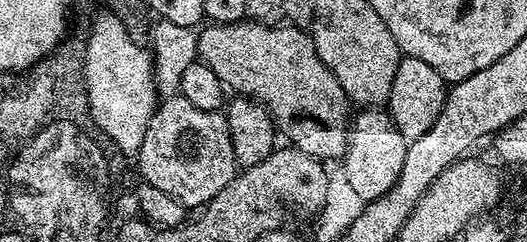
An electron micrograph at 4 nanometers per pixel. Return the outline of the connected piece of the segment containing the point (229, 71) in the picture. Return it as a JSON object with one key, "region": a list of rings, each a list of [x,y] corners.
{"region":[[[244,19],[224,25],[204,24],[198,30],[197,36],[198,60],[211,68],[228,90],[235,89],[231,91],[264,105],[271,113],[271,118],[275,120],[276,130],[282,136],[284,133],[294,148],[305,151],[305,155],[313,155],[324,163],[338,162],[347,154],[349,114],[353,105],[345,95],[341,83],[337,83],[337,75],[333,75],[333,71],[329,71],[329,67],[321,63],[317,47],[306,28],[294,23],[263,25],[259,21]]]}

